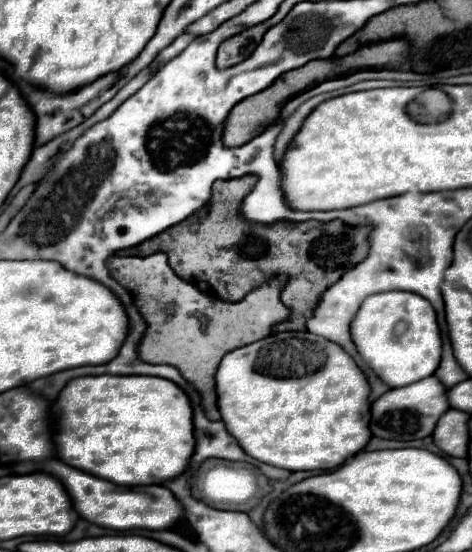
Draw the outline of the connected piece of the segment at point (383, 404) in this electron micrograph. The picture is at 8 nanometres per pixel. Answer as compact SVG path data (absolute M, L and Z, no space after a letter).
M435 375L425 377L423 381L405 385L403 389L391 389L371 405L371 431L383 439L423 439L429 437L443 413L447 413L447 387L439 385Z

